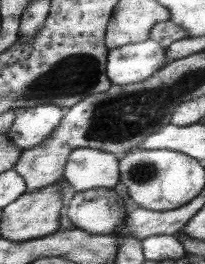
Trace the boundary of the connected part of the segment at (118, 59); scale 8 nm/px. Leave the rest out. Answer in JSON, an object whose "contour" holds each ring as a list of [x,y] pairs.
{"contour":[[[149,40],[110,51],[108,75],[114,84],[133,84],[151,79],[168,64],[170,45]]]}

